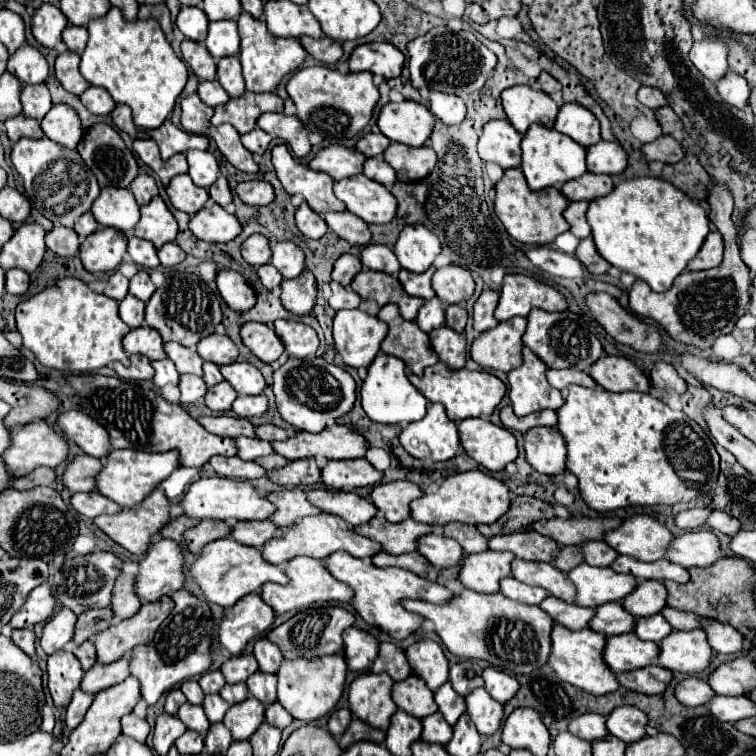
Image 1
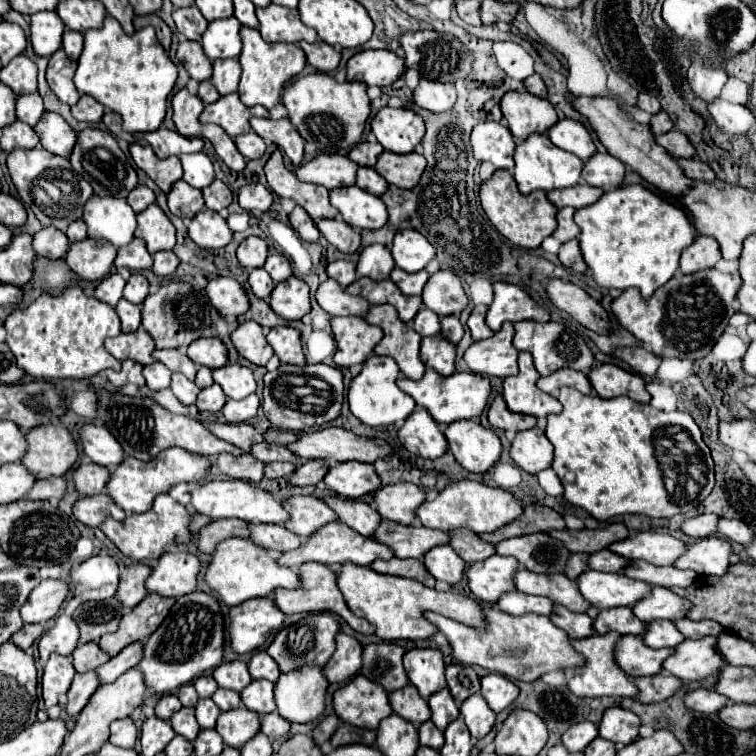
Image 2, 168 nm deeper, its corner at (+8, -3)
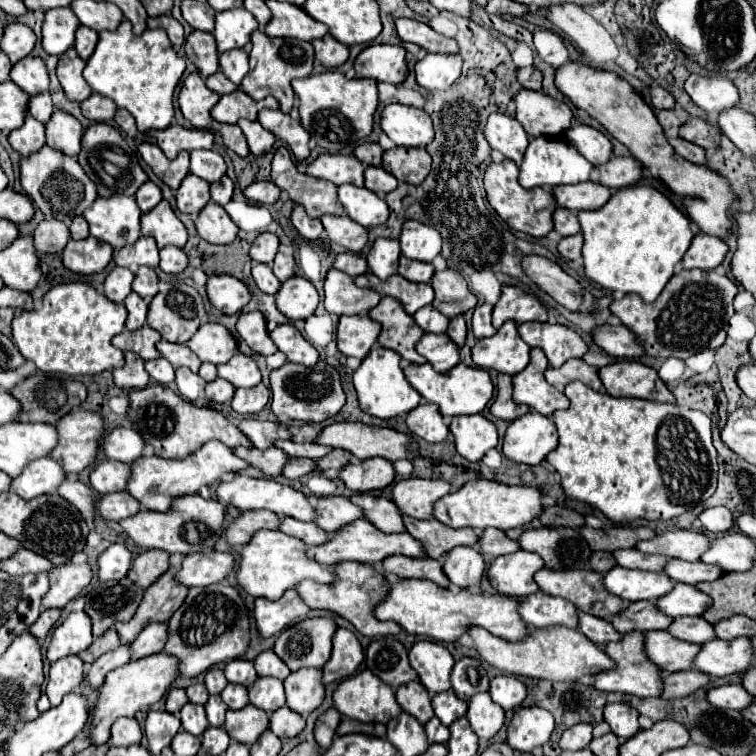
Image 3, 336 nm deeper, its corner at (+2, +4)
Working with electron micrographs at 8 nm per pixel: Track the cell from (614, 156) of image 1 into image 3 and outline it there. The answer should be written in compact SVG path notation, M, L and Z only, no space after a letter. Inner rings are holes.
M613 155L607 163L599 165L599 183L609 189L621 189L637 183L641 179L643 167L635 157Z

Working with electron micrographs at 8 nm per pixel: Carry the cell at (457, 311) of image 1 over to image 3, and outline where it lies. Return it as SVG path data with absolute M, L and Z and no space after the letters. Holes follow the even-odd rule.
M463 315L453 317L453 319L449 321L447 335L449 335L459 347L463 347L463 343L465 343L465 333L467 333L467 327L465 327L465 319L463 319Z

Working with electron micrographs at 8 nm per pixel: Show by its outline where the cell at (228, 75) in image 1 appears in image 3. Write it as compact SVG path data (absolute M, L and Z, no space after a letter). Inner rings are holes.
M231 49L227 53L221 53L219 65L221 65L221 71L227 75L227 79L231 79L231 83L239 85L241 79L247 75L249 71L247 59L249 55L245 49Z

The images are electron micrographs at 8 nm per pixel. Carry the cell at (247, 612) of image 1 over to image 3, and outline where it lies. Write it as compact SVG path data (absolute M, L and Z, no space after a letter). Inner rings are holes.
M289 589L279 601L255 599L253 615L261 637L271 637L309 617L309 607L301 601L297 591Z

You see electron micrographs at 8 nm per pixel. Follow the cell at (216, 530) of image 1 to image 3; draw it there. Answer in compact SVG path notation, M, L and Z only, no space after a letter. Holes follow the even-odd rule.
M259 509L259 511L243 511L237 519L233 519L225 531L227 543L231 547L235 545L245 545L247 539L259 529L277 529L279 517L271 511Z

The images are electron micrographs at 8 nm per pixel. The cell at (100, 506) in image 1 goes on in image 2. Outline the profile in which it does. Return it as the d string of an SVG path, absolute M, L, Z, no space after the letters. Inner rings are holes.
M97 494L97 496L85 496L79 498L73 506L73 514L79 522L83 522L85 526L101 526L109 516L115 520L123 520L125 512L105 494Z

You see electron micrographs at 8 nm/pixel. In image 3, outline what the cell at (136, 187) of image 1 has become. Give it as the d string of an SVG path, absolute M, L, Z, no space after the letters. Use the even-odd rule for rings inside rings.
M147 181L147 183L143 183L143 185L139 187L135 199L137 199L137 203L139 203L139 209L141 209L143 213L147 213L147 211L151 211L163 197L161 197L161 189L159 189L153 181Z

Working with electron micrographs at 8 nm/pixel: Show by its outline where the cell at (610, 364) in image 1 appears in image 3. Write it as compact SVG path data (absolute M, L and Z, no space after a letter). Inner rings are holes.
M615 361L599 369L599 375L613 397L637 397L659 403L673 401L673 393L659 379L657 371L639 361Z

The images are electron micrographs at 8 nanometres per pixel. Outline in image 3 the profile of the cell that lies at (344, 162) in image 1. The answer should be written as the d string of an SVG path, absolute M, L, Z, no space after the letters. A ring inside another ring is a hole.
M323 153L307 167L307 175L331 181L335 185L353 183L363 187L363 163L353 155L339 155L339 153Z

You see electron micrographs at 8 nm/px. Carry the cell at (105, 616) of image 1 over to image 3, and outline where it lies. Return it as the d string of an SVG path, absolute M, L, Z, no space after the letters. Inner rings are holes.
M127 577L93 587L85 595L85 613L93 621L93 637L103 635L117 621L129 621L135 615L141 597L143 591Z

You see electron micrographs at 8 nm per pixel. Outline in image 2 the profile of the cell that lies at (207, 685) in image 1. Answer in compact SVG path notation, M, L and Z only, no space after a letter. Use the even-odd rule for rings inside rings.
M199 676L195 682L193 682L199 698L209 698L213 696L213 692L217 690L217 682L211 678L211 676Z

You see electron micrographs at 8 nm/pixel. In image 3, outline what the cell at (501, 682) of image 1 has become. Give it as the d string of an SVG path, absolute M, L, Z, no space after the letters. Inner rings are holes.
M497 675L491 679L489 693L495 703L499 703L505 711L509 711L509 709L517 709L521 705L521 701L527 695L527 689L513 675Z

